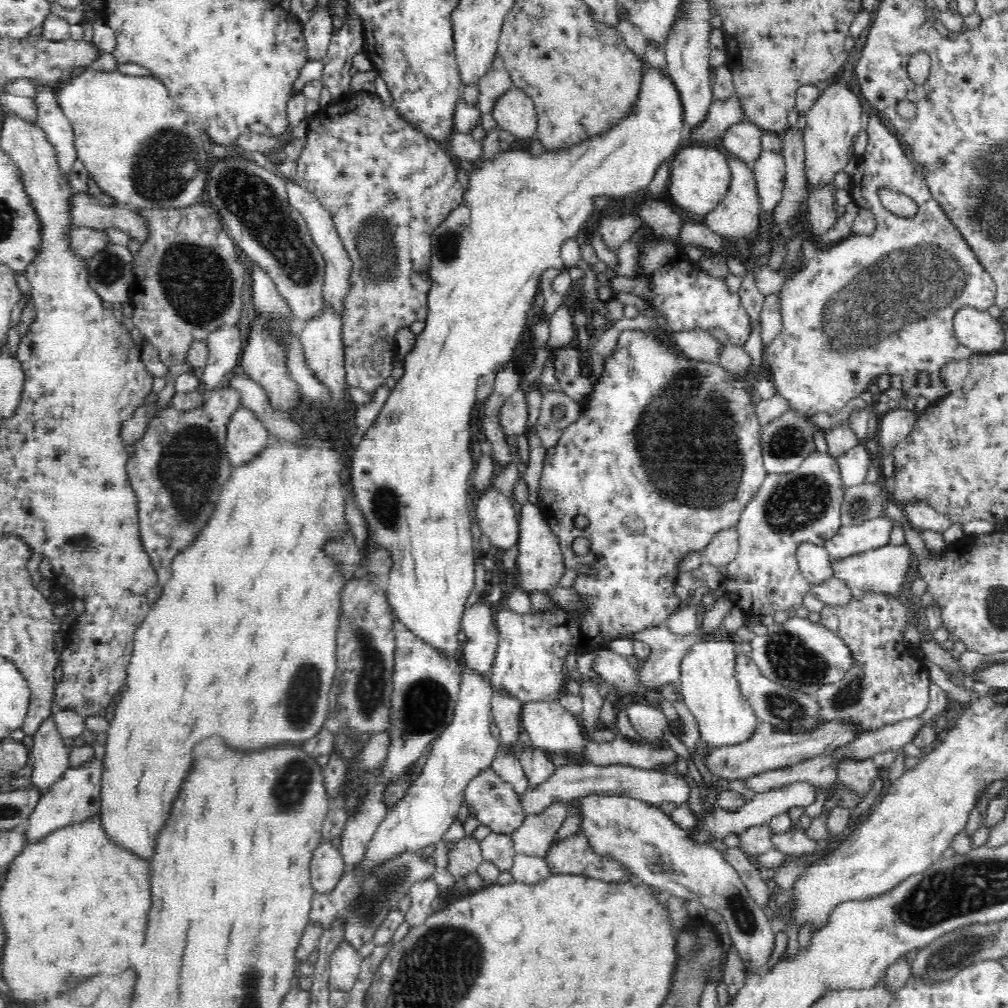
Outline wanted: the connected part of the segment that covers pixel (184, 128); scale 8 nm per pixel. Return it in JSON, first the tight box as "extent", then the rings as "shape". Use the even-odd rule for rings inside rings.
{"extent":[57,70,208,211],"shape":[[[84,70],[80,75],[74,78],[68,78],[63,83],[61,87],[57,87],[58,103],[74,132],[73,143],[74,151],[76,151],[76,159],[84,165],[84,169],[90,174],[90,178],[94,180],[94,184],[100,188],[102,194],[110,196],[118,205],[128,206],[134,211],[181,210],[182,208],[188,208],[188,206],[192,206],[192,204],[198,202],[198,198],[204,194],[204,182],[206,182],[206,172],[208,172],[206,154],[204,154],[204,146],[202,146],[202,144],[204,144],[204,142],[202,142],[202,136],[204,136],[204,134],[196,127],[192,118],[174,103],[168,90],[162,85],[162,82],[159,82],[157,78],[152,76],[126,75],[120,73],[118,70]]]}

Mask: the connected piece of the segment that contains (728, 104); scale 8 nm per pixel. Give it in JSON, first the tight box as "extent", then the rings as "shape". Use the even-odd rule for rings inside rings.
{"extent":[690,95,745,141],"shape":[[[736,95],[726,100],[713,100],[709,118],[696,131],[690,131],[690,138],[708,141],[721,138],[733,125],[745,121],[741,99]]]}

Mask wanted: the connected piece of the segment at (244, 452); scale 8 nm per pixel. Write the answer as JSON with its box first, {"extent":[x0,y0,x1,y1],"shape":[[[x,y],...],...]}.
{"extent":[225,403,269,468],"shape":[[[240,403],[227,426],[225,453],[231,468],[252,462],[269,442],[264,425],[254,412]]]}

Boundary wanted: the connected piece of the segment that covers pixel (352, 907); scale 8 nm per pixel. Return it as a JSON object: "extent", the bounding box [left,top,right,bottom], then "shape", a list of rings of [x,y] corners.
{"extent":[309,853,435,949],"shape":[[[406,853],[390,862],[386,862],[380,869],[374,870],[370,876],[365,876],[357,868],[345,866],[344,874],[336,888],[326,894],[314,894],[312,909],[309,912],[310,921],[318,921],[322,928],[326,928],[334,917],[346,917],[344,940],[356,949],[364,942],[370,942],[375,930],[385,919],[390,908],[398,907],[400,898],[408,896],[410,886],[420,880],[432,880],[435,870],[435,859],[424,857],[420,853]]]}

